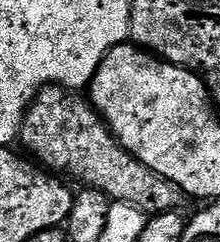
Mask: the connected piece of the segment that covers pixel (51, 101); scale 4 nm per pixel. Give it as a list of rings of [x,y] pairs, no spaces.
[[[60,85],[46,86],[31,101],[22,121],[20,141],[48,168],[58,168],[60,172],[83,181],[83,186],[105,193],[111,202],[131,205],[141,213],[170,213],[184,201],[181,189],[156,175],[156,171],[144,167],[144,163],[140,163],[116,140],[98,110],[85,96]]]

